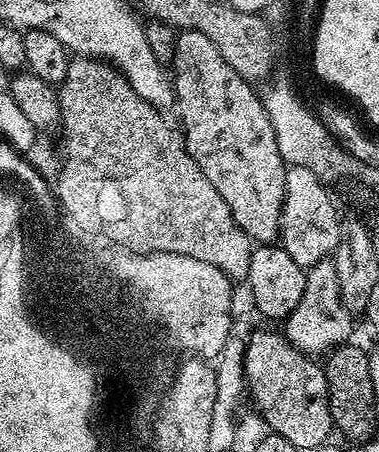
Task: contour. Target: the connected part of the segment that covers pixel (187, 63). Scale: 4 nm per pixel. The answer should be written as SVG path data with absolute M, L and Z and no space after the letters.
M179 31L175 36L173 86L177 112L183 118L181 130L187 141L187 152L193 161L197 161L201 173L209 177L209 185L221 193L225 205L229 205L229 213L233 213L235 224L256 244L274 244L279 238L288 166L281 157L279 138L275 136L273 121L269 121L260 92L255 92L256 88L246 83L241 73L237 73L237 69L233 69L233 65L221 57L217 45L213 45L209 37L196 31Z

